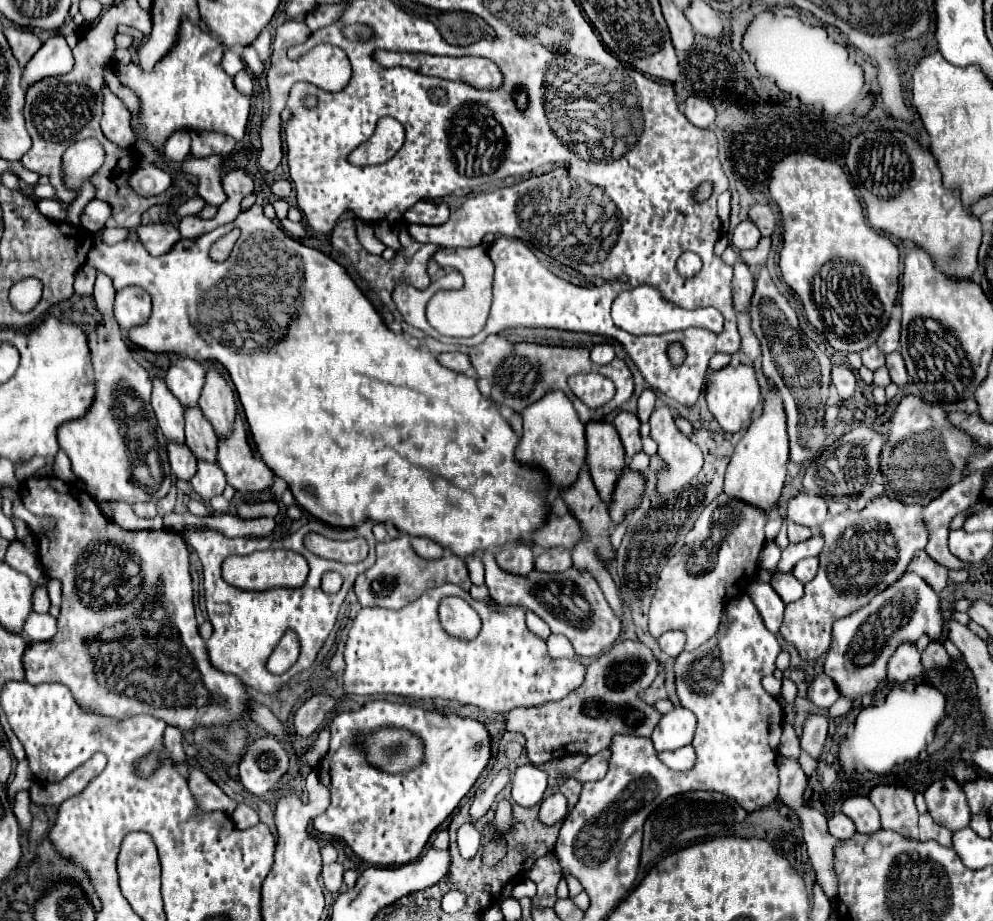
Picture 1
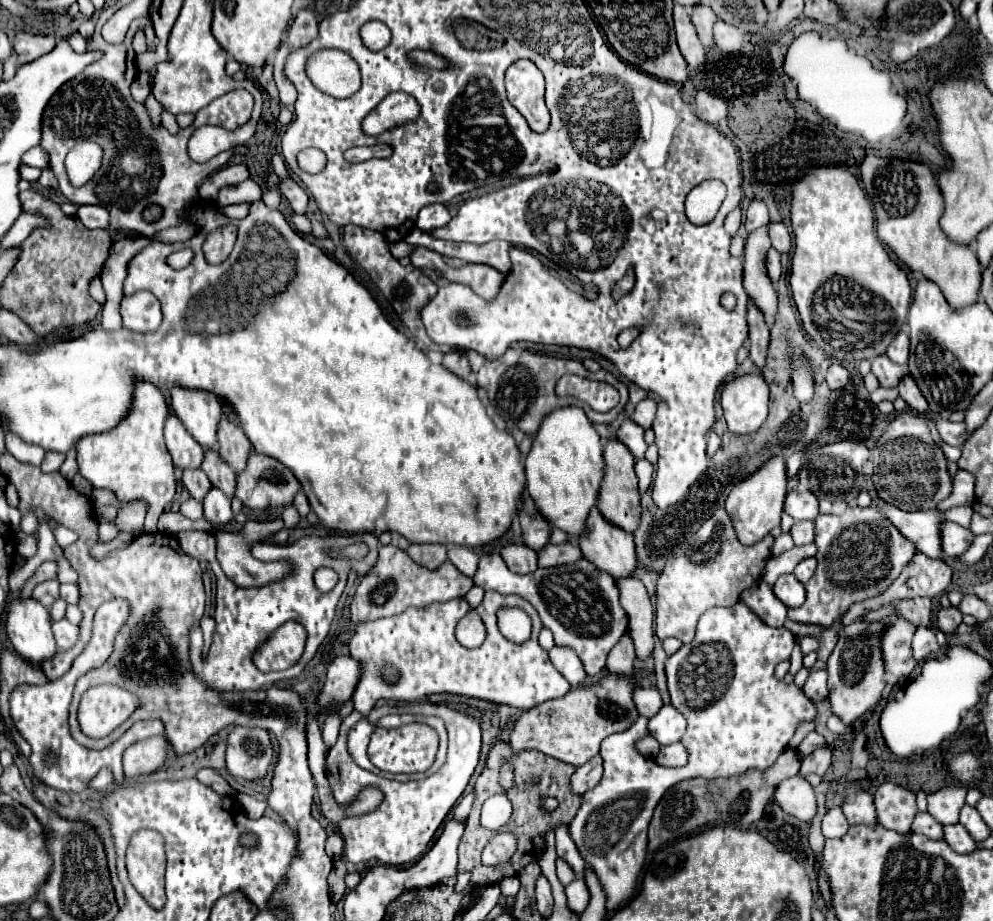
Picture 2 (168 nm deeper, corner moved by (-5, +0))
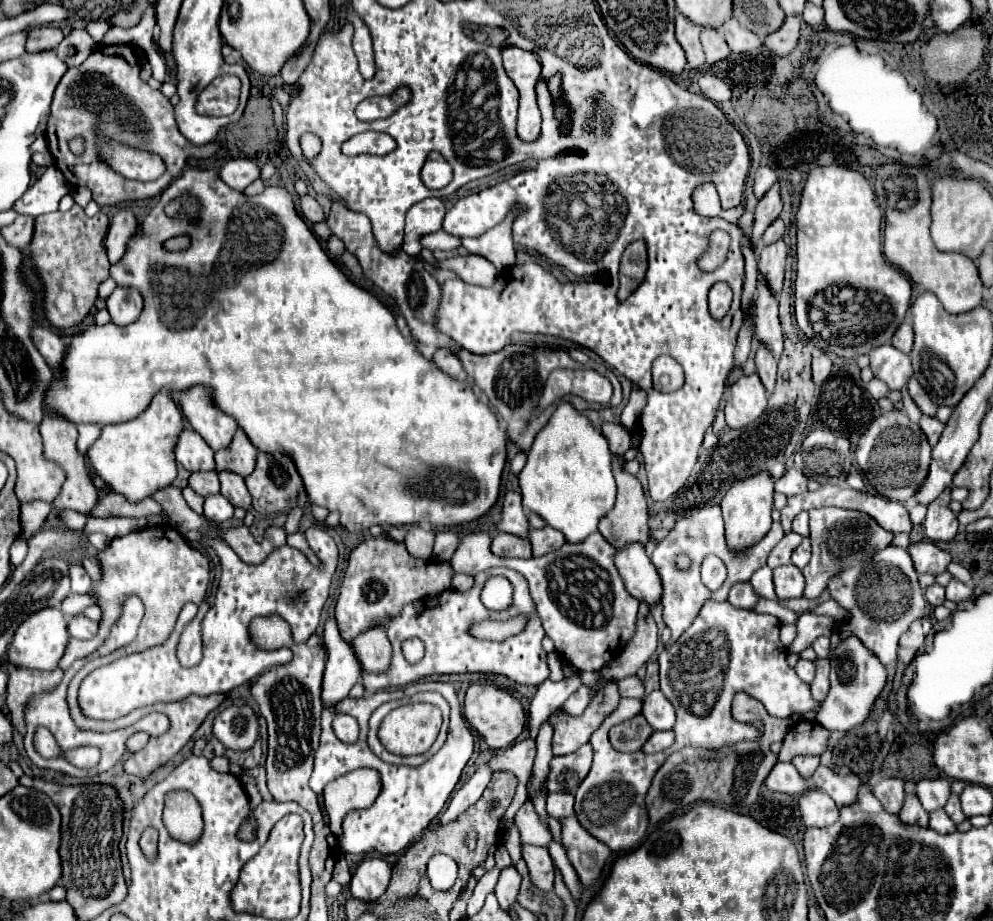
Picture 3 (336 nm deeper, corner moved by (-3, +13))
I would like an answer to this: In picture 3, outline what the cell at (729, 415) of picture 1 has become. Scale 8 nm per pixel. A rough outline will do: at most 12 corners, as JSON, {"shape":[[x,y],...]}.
{"shape":[[758,374],[740,376],[724,404],[730,428],[762,416],[766,388]]}

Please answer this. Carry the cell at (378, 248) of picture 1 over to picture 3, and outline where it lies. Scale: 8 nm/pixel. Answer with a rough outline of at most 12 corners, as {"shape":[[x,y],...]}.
{"shape":[[444,230],[420,238],[422,248],[454,250],[460,240]]}

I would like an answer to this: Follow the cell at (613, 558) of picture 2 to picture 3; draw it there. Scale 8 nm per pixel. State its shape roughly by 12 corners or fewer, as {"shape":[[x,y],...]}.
{"shape":[[642,542],[616,550],[628,592],[654,604],[662,584]]}

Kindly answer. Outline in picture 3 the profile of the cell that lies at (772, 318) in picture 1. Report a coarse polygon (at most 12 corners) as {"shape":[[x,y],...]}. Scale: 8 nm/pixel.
{"shape":[[782,218],[766,228],[762,234],[762,244],[768,246],[780,240],[786,226]]}

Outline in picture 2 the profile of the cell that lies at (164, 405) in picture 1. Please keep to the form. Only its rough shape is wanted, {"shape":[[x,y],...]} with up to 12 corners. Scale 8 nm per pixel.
{"shape":[[178,417],[164,427],[166,447],[180,469],[198,469],[204,449]]}

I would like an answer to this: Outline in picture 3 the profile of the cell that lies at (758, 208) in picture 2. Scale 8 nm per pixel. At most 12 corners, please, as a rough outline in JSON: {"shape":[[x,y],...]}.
{"shape":[[768,166],[754,174],[754,196],[760,200],[776,182]]}

